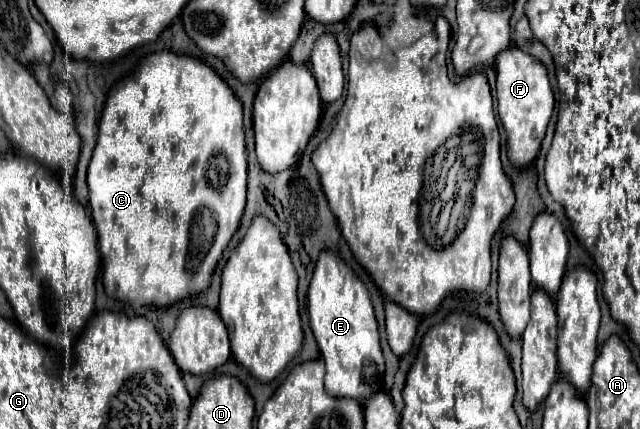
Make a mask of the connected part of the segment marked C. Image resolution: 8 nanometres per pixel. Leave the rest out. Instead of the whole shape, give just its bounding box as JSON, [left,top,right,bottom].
[87,50,247,308]

